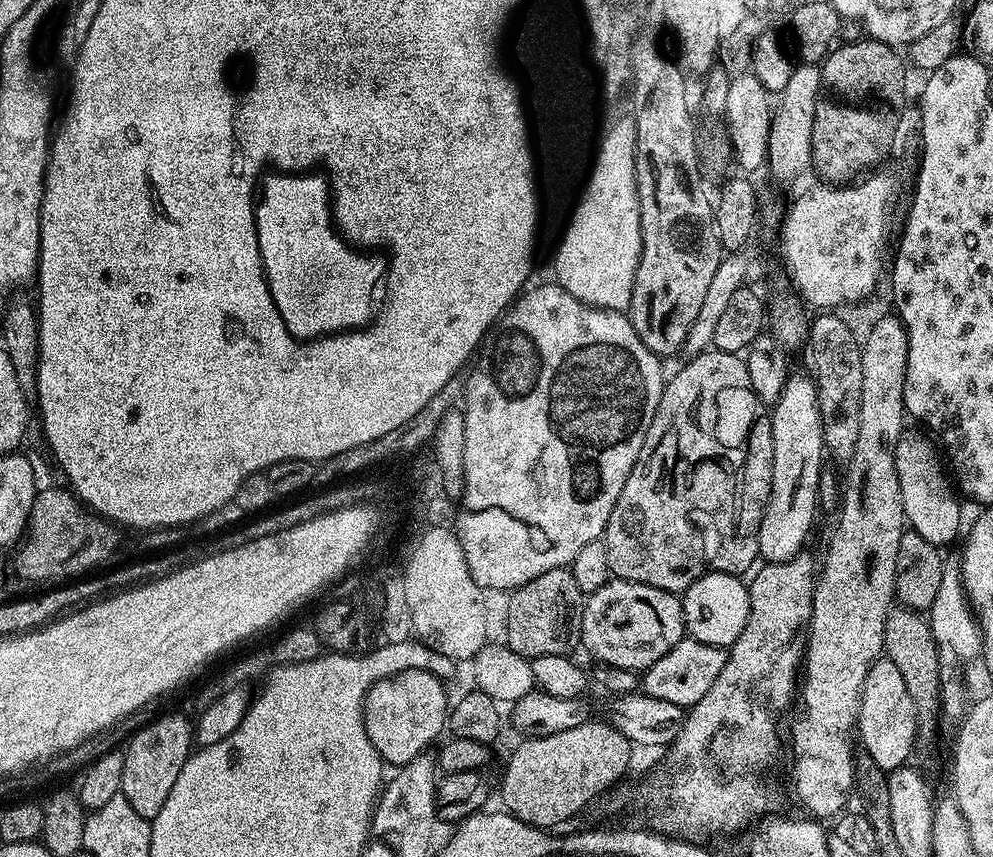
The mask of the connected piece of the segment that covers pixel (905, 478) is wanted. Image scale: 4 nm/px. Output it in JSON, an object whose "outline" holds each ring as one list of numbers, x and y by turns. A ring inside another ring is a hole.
{"outline":[[911,432,904,434,895,450,895,462,907,523,931,544,945,546,955,538,960,528,962,512,945,463,941,455,939,458,934,448,935,443,930,438,929,440]]}

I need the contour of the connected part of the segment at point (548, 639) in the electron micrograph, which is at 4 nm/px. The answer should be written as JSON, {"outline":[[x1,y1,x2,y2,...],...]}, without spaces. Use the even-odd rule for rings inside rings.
{"outline":[[568,568,546,570,515,589,508,600,508,639,506,644,520,656,531,658,558,654,568,656,568,631,584,617,585,593,580,591]]}

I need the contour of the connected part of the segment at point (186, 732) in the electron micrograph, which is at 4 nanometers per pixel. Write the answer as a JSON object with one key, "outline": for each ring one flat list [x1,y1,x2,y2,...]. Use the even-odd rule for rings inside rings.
{"outline":[[164,716,145,728,140,728,132,736,124,752,124,769,122,770,121,793,146,821,152,821,162,810,182,766,194,751,194,724,184,716]]}

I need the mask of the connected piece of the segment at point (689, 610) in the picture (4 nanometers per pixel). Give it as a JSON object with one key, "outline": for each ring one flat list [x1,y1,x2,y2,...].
{"outline":[[707,572,705,576,700,576,688,589,682,594,682,603,684,606,684,627,687,635,698,642,706,642,710,646,718,646,719,648,728,648,738,638,738,634,742,634,742,630,746,626,746,620,750,614,750,598,748,597,748,584,745,583,739,575,730,572]]}

